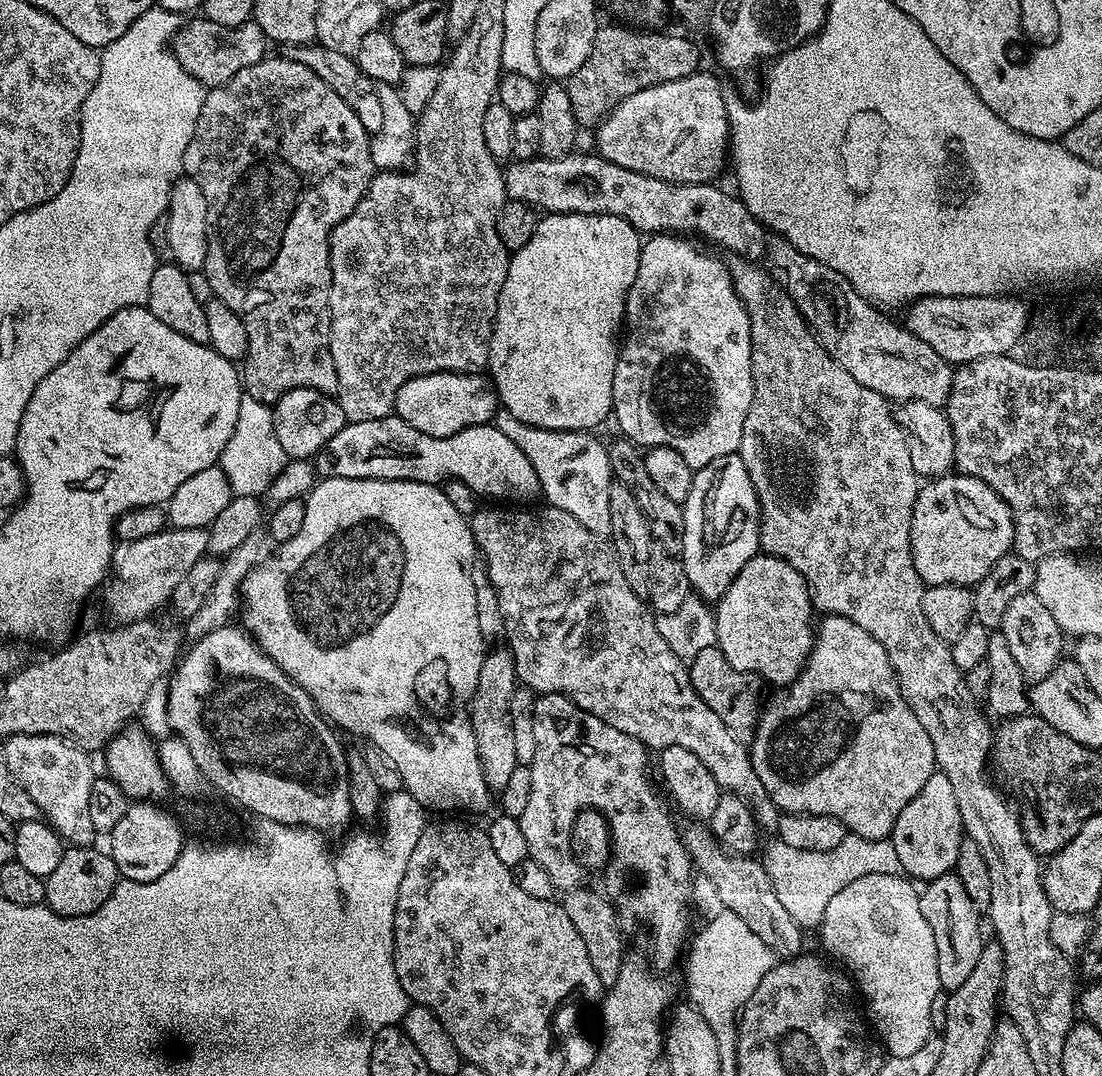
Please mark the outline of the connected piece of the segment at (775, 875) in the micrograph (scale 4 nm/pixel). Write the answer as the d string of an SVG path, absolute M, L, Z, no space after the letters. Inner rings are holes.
M845 834L834 850L797 850L776 838L762 855L762 863L787 913L801 925L809 924L812 930L819 929L830 898L834 898L838 890L850 886L850 882L866 878L866 874L905 875L902 862L898 862L898 854L894 854L891 839L871 840L851 834Z

